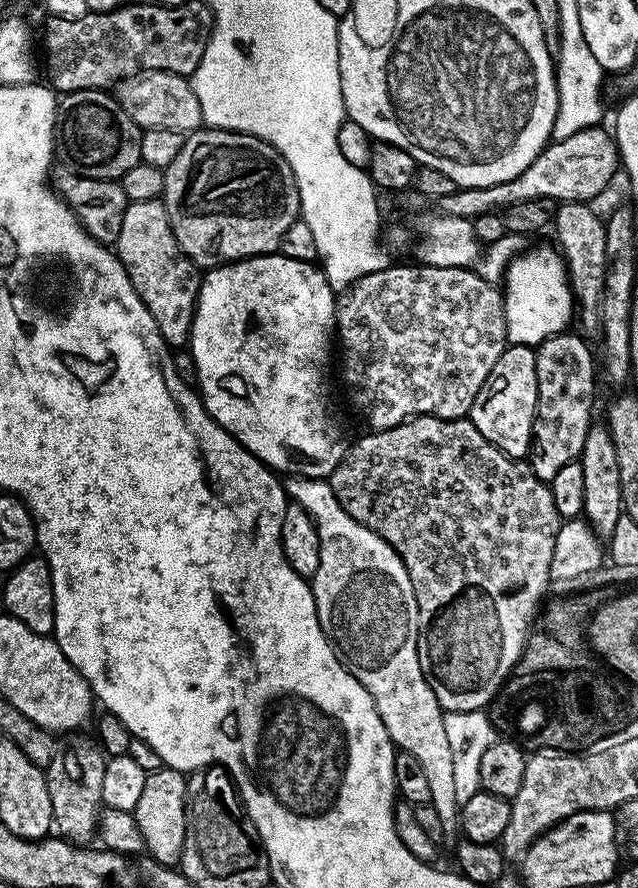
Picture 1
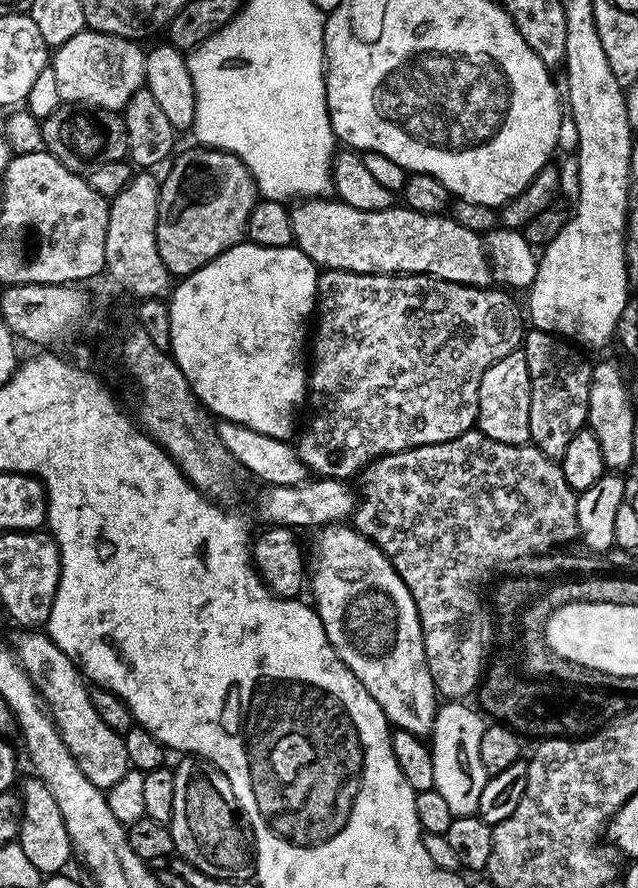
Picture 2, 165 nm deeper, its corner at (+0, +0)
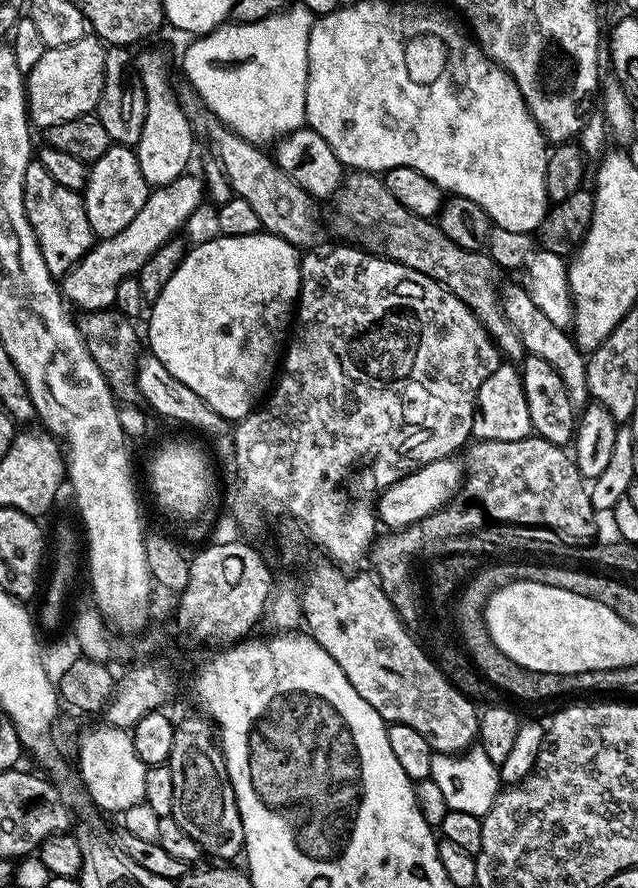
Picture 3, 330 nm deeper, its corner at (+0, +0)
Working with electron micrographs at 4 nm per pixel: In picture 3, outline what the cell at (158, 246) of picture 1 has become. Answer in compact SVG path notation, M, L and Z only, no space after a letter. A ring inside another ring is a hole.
M113 144L106 150L106 154L102 154L102 158L91 161L88 181L82 195L93 237L113 236L126 230L126 226L130 226L130 221L134 219L134 214L138 214L138 210L142 210L142 206L148 201L149 191L149 184L142 176L139 160L131 147Z

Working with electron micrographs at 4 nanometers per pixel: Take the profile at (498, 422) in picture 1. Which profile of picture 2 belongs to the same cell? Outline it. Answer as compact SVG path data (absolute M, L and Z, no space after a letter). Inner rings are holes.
M517 350L506 354L482 374L478 390L479 431L503 444L529 443L530 434L530 370L526 370L526 354Z

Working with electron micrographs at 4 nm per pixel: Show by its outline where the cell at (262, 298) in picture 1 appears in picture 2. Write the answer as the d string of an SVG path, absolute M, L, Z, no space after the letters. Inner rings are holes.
M241 242L230 250L218 254L218 258L214 258L206 266L202 266L189 276L183 277L171 289L170 299L167 301L170 310L170 342L172 343L170 355L182 370L182 374L188 379L192 393L200 399L201 404L208 409L213 417L241 424L250 430L258 430L258 434L270 434L270 438L286 441L293 439L294 433L297 431L296 411L300 407L302 409L305 407L306 393L309 389L310 368L306 363L306 345L310 340L310 321L316 310L317 279L318 266L298 247L271 248L270 246L258 246L251 242Z

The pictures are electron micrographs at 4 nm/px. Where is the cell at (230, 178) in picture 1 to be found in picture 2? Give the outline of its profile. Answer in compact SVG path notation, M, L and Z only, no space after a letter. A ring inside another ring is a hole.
M191 147L184 153L181 151L171 161L172 169L160 180L158 226L156 227L158 254L162 254L162 262L166 270L176 278L189 276L194 270L218 258L218 254L241 243L245 239L250 214L258 199L256 181L252 179L248 167L234 154L223 152L220 148Z

